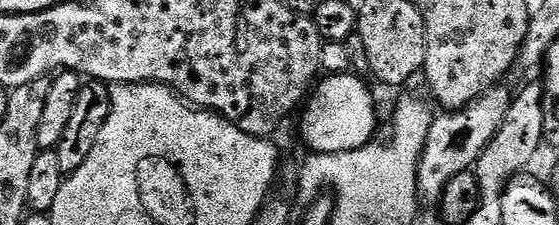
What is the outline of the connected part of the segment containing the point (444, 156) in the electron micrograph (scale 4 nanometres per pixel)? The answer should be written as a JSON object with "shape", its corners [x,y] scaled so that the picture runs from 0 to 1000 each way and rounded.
{"shape":[[[884,387],[832,484],[789,502],[785,507],[789,516],[784,524],[780,516],[769,542],[751,724],[746,729],[746,849],[758,898],[760,889],[784,898],[805,796],[852,738],[871,636],[896,573],[898,538],[918,436],[914,413],[896,391],[903,387]]]}

